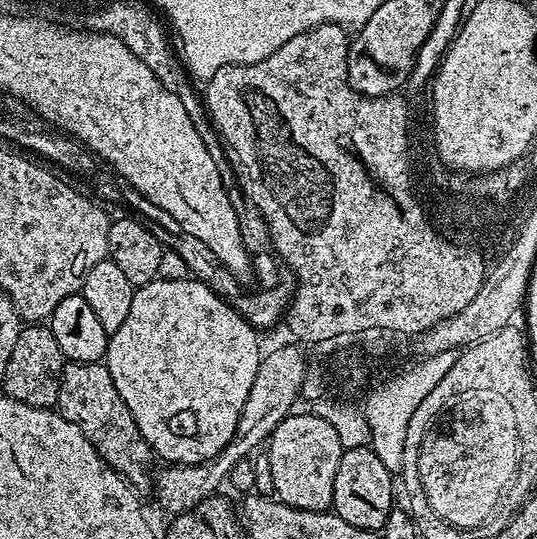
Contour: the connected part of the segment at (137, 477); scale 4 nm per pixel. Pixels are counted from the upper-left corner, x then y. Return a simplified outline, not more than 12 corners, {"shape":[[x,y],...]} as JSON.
{"shape":[[63,364],[56,409],[135,490],[150,444],[105,364]]}

